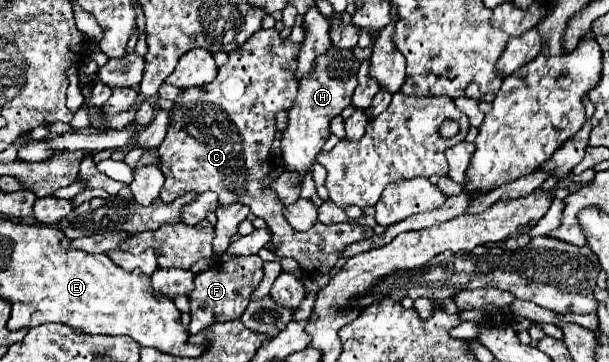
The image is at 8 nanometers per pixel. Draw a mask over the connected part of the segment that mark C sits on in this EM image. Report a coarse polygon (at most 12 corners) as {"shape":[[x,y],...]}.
{"shape":[[258,29],[182,91],[158,147],[164,203],[214,191],[276,237],[264,179],[300,43]]}

